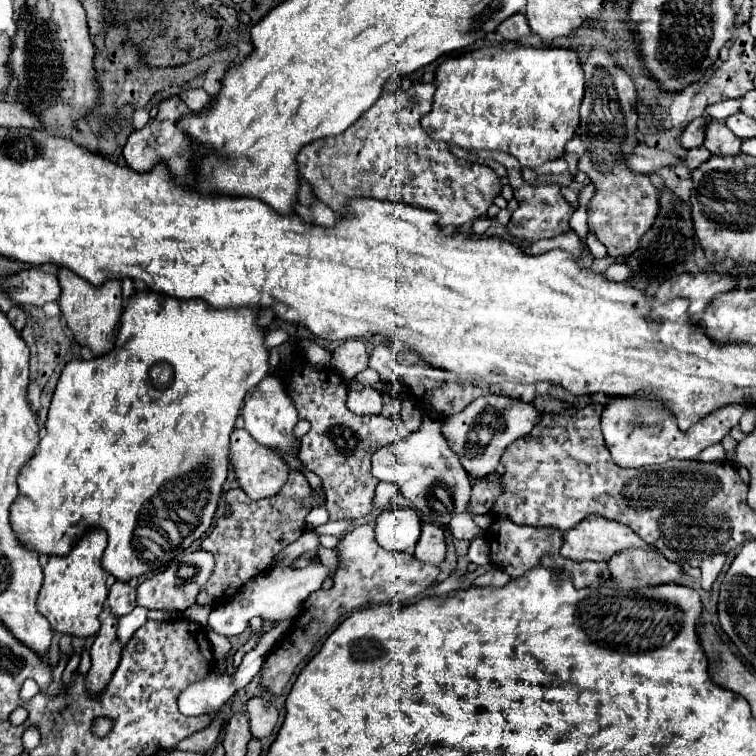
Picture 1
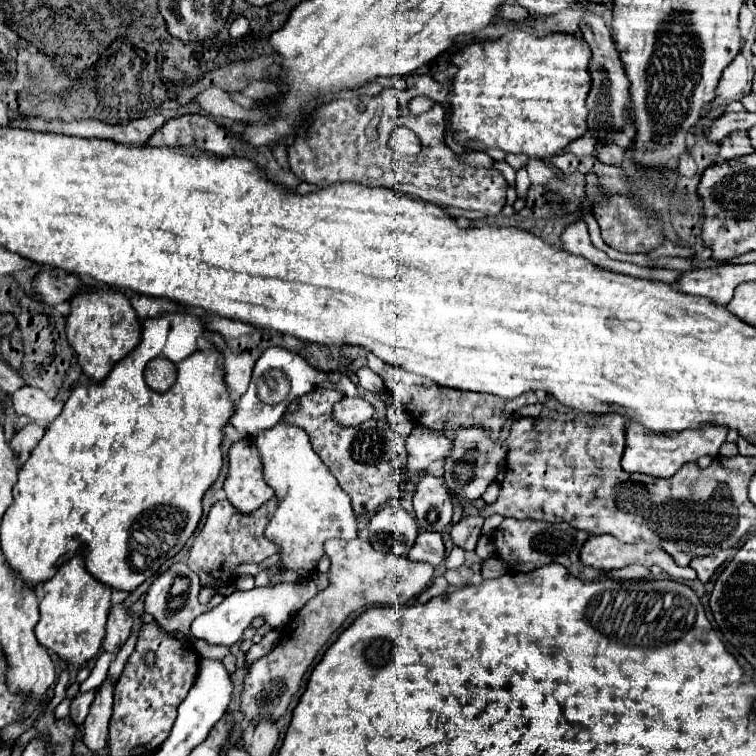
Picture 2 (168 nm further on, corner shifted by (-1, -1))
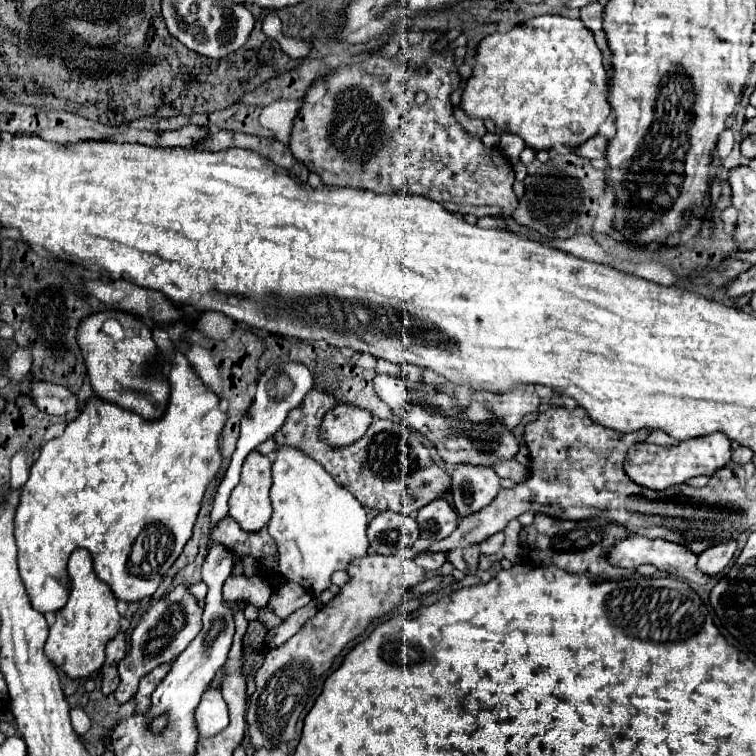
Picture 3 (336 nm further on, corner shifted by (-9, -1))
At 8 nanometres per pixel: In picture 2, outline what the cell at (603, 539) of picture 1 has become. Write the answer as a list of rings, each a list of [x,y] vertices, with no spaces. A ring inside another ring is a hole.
[[[591,535],[579,555],[581,563],[593,569],[621,569],[631,563],[639,563],[645,567],[659,565],[665,573],[673,575],[675,579],[689,579],[693,581],[697,573],[691,567],[679,567],[673,557],[669,557],[661,547],[649,545],[649,543],[623,543],[619,539],[613,539],[613,535]]]

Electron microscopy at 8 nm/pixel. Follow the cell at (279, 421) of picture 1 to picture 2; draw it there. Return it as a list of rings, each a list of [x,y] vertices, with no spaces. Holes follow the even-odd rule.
[[[281,419],[277,427],[271,427],[269,431],[261,431],[257,435],[257,449],[263,459],[263,469],[265,469],[265,481],[275,489],[275,497],[279,499],[279,507],[269,521],[265,535],[275,541],[281,547],[281,561],[285,563],[287,569],[303,573],[303,577],[309,577],[309,573],[315,571],[317,561],[323,557],[323,543],[327,539],[355,539],[357,537],[357,521],[351,509],[351,499],[349,495],[339,487],[337,479],[329,473],[325,463],[321,463],[321,457],[313,451],[305,431],[299,427],[291,427]]]

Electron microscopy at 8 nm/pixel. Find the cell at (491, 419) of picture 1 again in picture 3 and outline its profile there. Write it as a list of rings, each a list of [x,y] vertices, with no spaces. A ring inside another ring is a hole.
[[[457,465],[453,471],[453,505],[461,517],[487,507],[499,493],[499,477],[493,469]]]

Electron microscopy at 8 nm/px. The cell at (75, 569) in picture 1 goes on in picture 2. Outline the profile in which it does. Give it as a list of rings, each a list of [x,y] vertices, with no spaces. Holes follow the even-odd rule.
[[[81,555],[73,557],[67,563],[63,563],[55,577],[43,585],[41,619],[35,627],[35,635],[39,643],[45,645],[49,651],[57,653],[65,661],[81,665],[93,659],[101,649],[109,607],[111,589],[87,571]]]

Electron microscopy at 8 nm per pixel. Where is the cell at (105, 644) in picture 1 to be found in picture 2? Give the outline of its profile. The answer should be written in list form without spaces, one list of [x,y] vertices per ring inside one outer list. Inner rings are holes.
[[[105,679],[95,689],[95,699],[93,699],[89,715],[83,723],[83,729],[85,729],[83,743],[91,751],[101,751],[107,743],[107,729],[109,729],[111,707],[113,707],[113,687],[115,687],[115,681]]]

